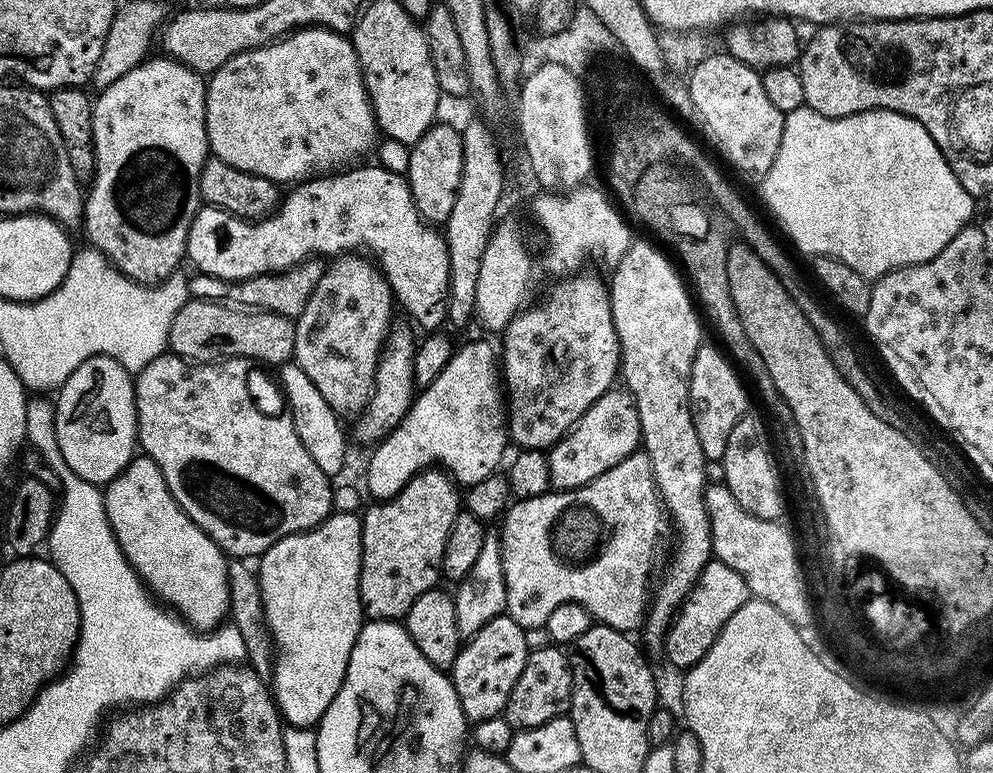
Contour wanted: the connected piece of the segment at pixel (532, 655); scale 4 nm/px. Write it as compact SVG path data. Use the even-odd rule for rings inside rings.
M560 646L548 648L533 647L526 658L526 666L522 666L522 675L514 682L514 690L510 690L510 698L506 698L504 711L506 719L515 726L517 733L538 730L546 726L554 718L565 715L572 707L572 667L568 661L568 652Z

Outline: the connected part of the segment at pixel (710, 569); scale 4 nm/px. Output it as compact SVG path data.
M709 560L688 591L688 597L681 602L680 609L672 617L672 625L664 633L662 656L679 670L693 668L698 662L702 662L702 658L706 658L706 650L714 646L718 634L722 634L722 626L726 626L726 622L730 622L730 618L734 618L734 614L738 614L738 610L746 606L749 598L746 578L742 578L738 570L726 566L726 562L721 560Z

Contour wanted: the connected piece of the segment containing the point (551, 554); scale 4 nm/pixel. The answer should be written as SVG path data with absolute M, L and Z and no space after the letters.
M637 450L634 454L630 454L630 458L618 462L618 466L606 470L606 474L594 478L581 488L549 490L534 498L516 500L503 513L503 520L504 525L499 525L498 531L500 534L500 549L502 550L502 570L506 574L506 598L508 599L506 612L507 615L514 618L514 622L518 622L526 630L529 630L532 627L544 625L550 618L550 614L554 610L558 610L558 606L563 604L582 604L584 609L592 615L593 621L599 622L603 627L617 628L619 632L628 634L633 631L631 628L639 629L643 625L644 617L650 607L648 575L652 572L652 559L656 556L656 547L660 544L660 535L666 530L669 531L670 528L663 503L660 499L660 492L656 489L654 474L652 473L650 458L647 452Z

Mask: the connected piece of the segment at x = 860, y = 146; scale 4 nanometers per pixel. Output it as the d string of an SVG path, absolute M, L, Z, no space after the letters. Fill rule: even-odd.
M807 106L787 113L784 118L780 149L769 172L763 176L762 185L764 185L764 200L768 203L769 210L776 215L777 222L784 227L785 234L796 243L798 251L809 252L812 258L830 256L833 260L840 260L865 278L879 278L894 271L895 268L904 268L908 264L921 264L934 258L959 234L960 229L973 219L974 198L964 189L962 182L958 182L954 170L946 162L942 150L936 145L926 126L922 126L922 122L914 118L885 108L873 112L859 112L842 118L823 116Z

